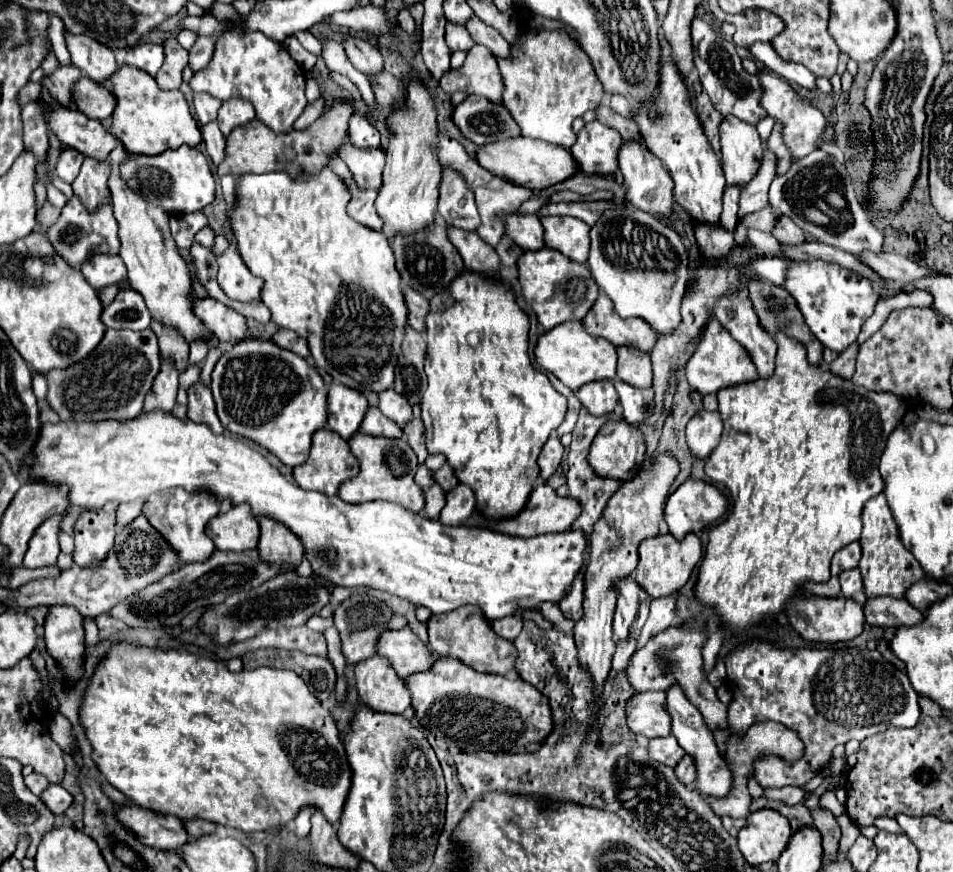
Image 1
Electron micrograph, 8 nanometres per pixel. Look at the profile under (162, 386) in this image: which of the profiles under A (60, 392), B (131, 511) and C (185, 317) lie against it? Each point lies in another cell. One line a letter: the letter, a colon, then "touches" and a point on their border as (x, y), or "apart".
A: touches (152, 385)
B: apart
C: apart

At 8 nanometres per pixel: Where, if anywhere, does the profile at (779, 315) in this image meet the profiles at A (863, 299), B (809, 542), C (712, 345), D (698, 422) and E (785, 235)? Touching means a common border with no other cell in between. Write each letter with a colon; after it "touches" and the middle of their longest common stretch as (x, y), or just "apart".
A: touches (803, 316)
B: touches (801, 344)
C: apart
D: apart
E: apart

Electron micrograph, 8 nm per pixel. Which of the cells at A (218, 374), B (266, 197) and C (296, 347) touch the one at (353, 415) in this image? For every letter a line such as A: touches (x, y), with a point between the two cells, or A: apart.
A: touches (326, 407)
B: touches (349, 387)
C: apart

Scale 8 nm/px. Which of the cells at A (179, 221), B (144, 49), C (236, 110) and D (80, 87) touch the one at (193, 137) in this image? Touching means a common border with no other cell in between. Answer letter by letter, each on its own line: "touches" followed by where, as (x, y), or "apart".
A: apart
B: touches (139, 69)
C: apart
D: touches (114, 105)

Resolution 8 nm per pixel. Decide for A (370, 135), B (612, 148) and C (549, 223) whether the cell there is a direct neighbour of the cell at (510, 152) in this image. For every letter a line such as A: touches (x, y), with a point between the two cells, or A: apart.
A: apart
B: touches (574, 160)
C: apart

